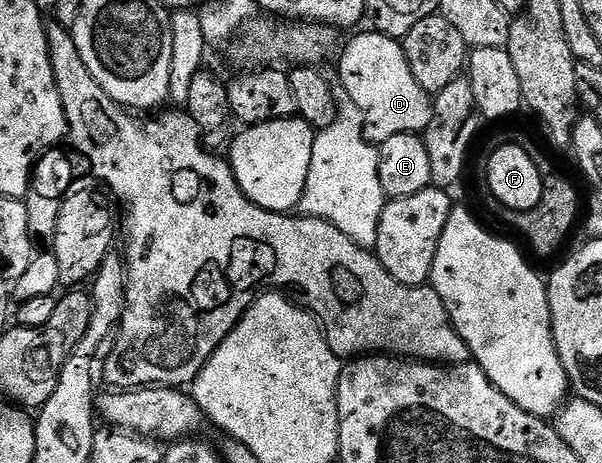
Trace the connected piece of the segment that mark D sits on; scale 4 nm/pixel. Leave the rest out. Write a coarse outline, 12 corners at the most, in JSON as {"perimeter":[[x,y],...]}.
{"perimeter":[[375,29],[340,55],[373,145],[430,125],[433,96],[401,40]]}

